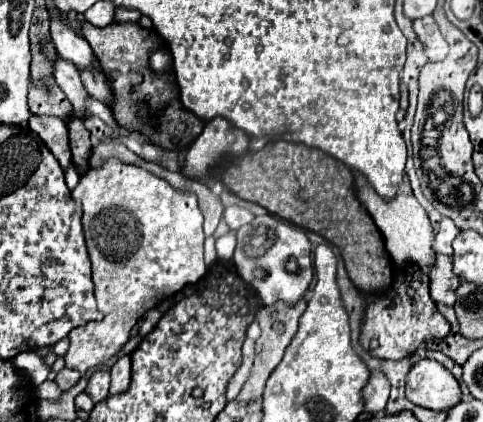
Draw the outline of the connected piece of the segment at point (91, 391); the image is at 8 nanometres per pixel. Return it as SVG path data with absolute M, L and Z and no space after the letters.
M94 372L88 380L86 394L92 398L92 402L102 402L108 398L108 388L110 388L110 374L108 372Z

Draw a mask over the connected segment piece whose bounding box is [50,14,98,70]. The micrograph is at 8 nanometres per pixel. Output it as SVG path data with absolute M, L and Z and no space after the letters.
M56 14L52 18L50 34L52 34L52 42L58 50L58 54L62 58L70 60L76 68L82 70L82 68L96 68L98 66L98 60L92 54L90 44L80 34L76 34L76 30L70 24L66 24L64 16Z

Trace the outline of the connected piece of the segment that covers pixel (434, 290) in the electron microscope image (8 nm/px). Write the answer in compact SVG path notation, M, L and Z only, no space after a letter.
M436 254L436 262L430 268L430 294L434 302L442 302L446 306L454 306L456 288L460 286L460 278L452 272L452 258L444 254Z

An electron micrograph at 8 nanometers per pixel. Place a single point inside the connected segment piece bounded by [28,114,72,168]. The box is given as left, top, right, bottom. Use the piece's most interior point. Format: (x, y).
(51, 129)

